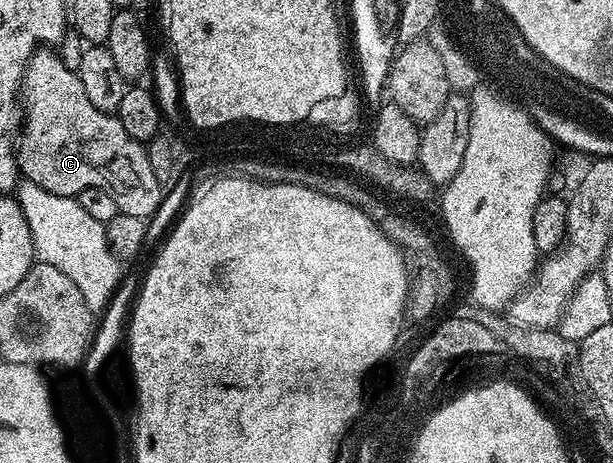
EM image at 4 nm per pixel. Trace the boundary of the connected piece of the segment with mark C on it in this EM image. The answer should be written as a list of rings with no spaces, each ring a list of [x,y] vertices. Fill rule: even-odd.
[[[53,49],[35,50],[22,73],[24,121],[16,138],[21,177],[48,192],[56,192],[56,196],[69,198],[84,192],[84,188],[104,188],[116,200],[118,213],[150,220],[162,202],[164,188],[152,173],[152,164],[148,164],[146,146],[124,132],[118,117],[94,107],[77,73],[50,50]]]

